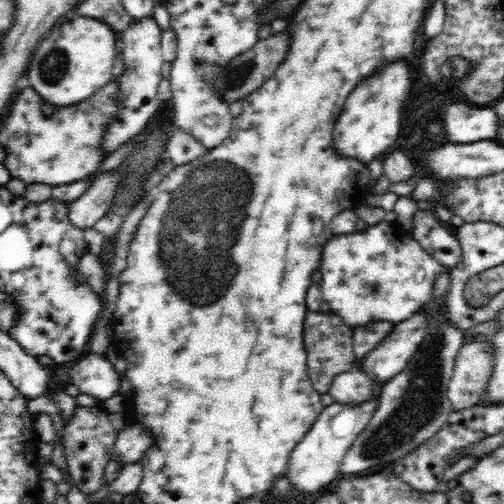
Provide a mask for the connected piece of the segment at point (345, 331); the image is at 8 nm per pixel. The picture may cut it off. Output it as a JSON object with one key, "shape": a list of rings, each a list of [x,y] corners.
{"shape":[[[307,311],[304,320],[304,344],[307,352],[308,374],[319,393],[327,392],[330,381],[341,372],[352,371],[358,360],[353,351],[353,329],[333,313]]]}

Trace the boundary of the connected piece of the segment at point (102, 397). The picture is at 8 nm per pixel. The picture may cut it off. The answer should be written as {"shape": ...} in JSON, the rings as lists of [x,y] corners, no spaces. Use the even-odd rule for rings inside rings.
{"shape":[[[87,352],[80,360],[73,362],[69,374],[70,384],[76,384],[82,394],[88,394],[102,403],[120,394],[124,376],[112,367],[105,356]]]}

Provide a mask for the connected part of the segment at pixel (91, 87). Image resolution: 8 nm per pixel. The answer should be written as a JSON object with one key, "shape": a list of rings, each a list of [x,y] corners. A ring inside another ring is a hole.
{"shape":[[[87,17],[74,18],[64,27],[51,30],[40,41],[38,49],[30,57],[26,84],[32,86],[52,105],[68,106],[90,98],[98,90],[104,88],[106,84],[115,80],[112,75],[112,68],[114,68],[114,60],[118,54],[115,49],[118,35],[108,24]]]}

